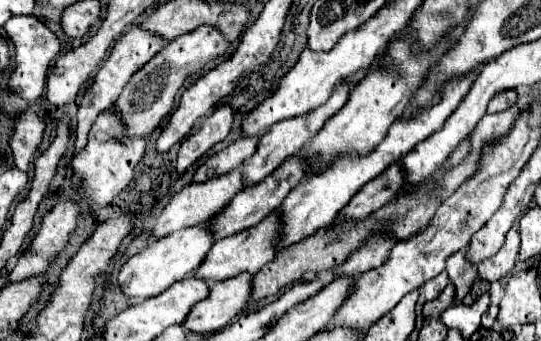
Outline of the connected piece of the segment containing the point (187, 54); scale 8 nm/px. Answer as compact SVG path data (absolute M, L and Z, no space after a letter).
M210 26L196 28L194 32L190 32L186 36L178 36L170 44L166 44L152 60L148 60L148 64L144 64L130 78L130 82L124 86L122 94L118 96L118 100L112 106L126 128L124 130L126 136L142 138L142 136L152 134L162 124L162 120L172 112L174 98L176 98L178 90L182 88L184 80L188 76L200 72L206 62L226 54L228 50L230 50L230 42L224 36L220 36L218 30L214 30Z

